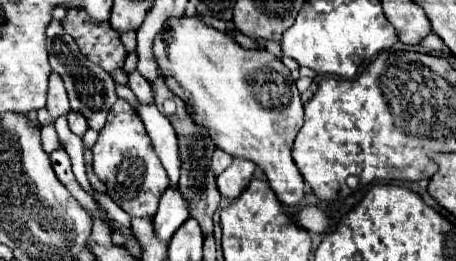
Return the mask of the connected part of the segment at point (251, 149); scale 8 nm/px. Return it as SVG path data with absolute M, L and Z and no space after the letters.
M196 16L168 20L166 34L158 36L154 42L154 54L158 58L158 66L162 70L162 76L166 76L170 90L186 102L196 124L208 126L216 146L236 158L252 160L256 166L264 170L272 190L276 192L276 198L284 206L298 206L304 200L306 192L304 178L296 162L292 160L290 148L302 126L304 110L296 84L290 84L290 70L280 60L268 58L268 54L252 54L252 50L240 48L224 32L206 26Z

